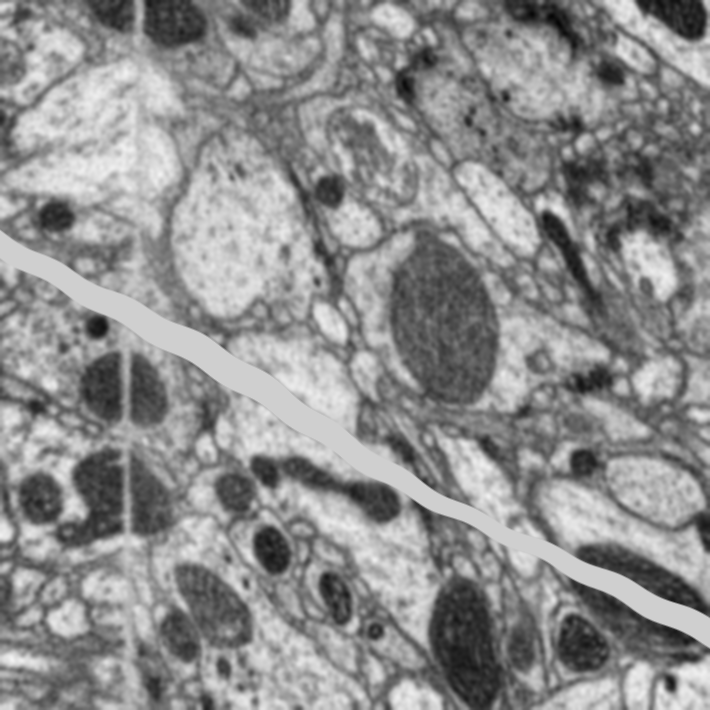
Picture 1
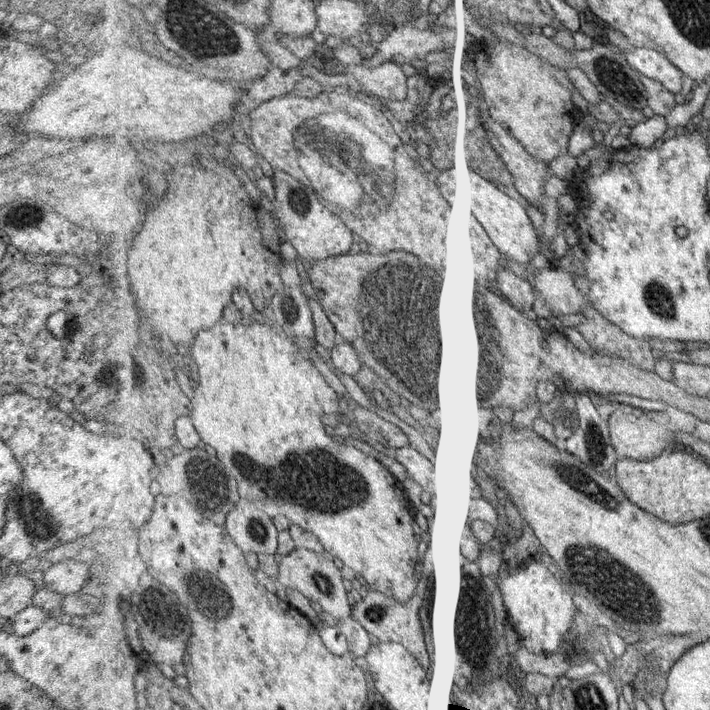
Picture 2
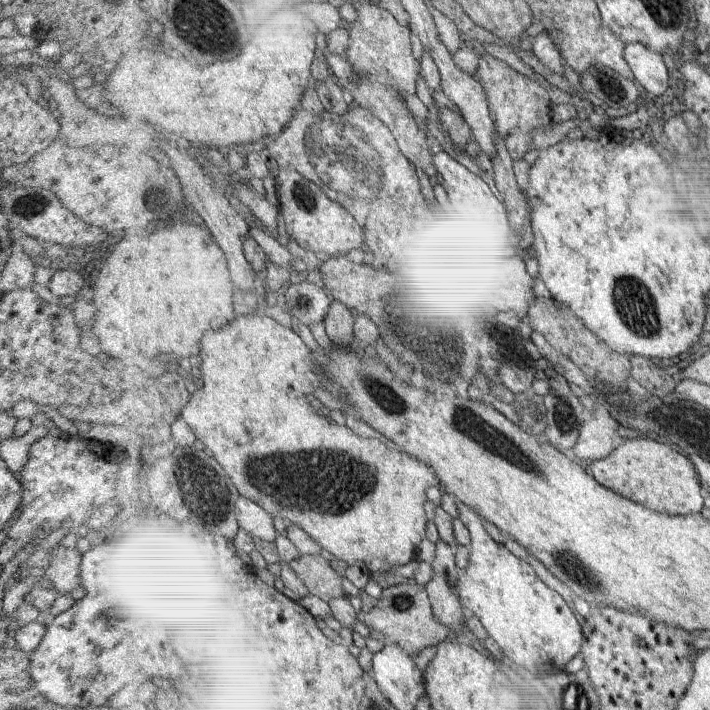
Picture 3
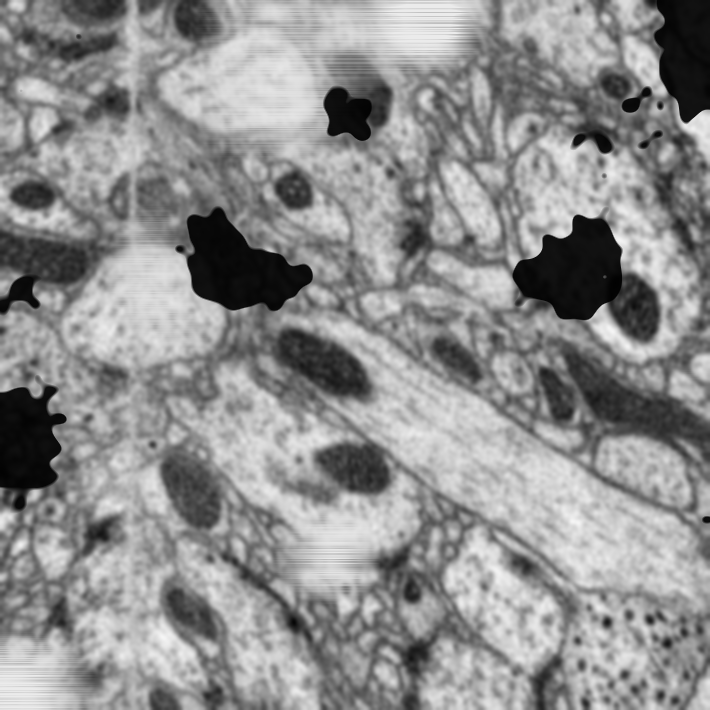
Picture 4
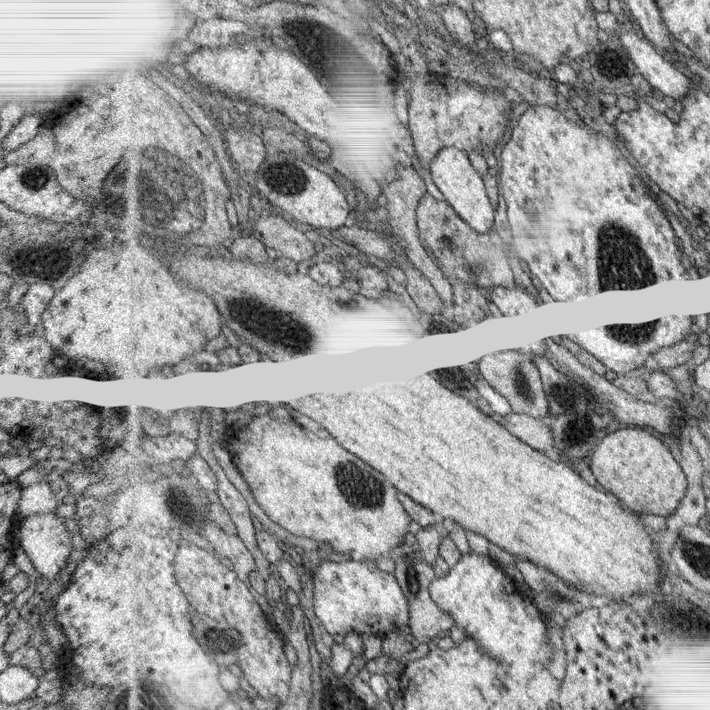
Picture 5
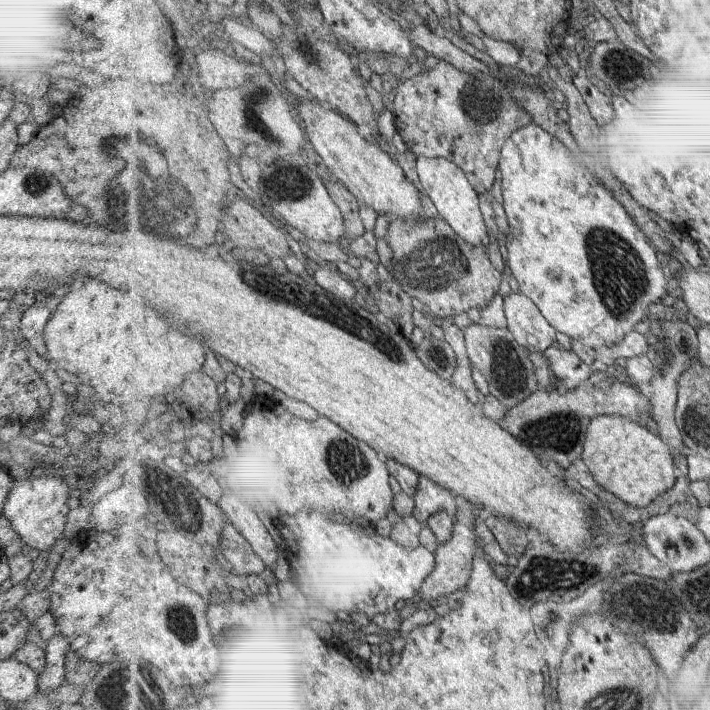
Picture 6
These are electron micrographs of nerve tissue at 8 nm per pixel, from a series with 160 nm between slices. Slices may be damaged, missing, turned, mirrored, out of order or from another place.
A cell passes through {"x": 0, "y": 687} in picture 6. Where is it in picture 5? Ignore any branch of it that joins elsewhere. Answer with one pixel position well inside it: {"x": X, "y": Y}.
{"x": 14, "y": 684}

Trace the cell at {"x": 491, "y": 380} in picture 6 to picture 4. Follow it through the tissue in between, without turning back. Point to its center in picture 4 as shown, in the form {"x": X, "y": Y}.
{"x": 513, "y": 374}

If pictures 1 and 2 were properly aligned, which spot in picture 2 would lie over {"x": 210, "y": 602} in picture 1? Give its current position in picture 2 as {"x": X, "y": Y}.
{"x": 204, "y": 587}

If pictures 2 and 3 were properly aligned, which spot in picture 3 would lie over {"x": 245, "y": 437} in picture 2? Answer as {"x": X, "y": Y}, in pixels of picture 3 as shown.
{"x": 258, "y": 437}

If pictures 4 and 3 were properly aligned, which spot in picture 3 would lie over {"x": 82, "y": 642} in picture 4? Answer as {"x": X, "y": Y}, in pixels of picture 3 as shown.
{"x": 82, "y": 642}

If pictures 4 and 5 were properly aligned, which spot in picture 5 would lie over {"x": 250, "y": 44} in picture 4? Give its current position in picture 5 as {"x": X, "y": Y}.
{"x": 249, "y": 39}

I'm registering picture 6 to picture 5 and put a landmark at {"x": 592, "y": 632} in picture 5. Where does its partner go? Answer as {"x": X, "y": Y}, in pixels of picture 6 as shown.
{"x": 590, "y": 614}

